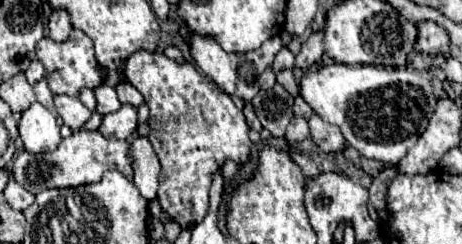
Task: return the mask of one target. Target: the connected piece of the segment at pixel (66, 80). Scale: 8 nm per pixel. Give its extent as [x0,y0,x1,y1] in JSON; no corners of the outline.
[37,28,105,98]

